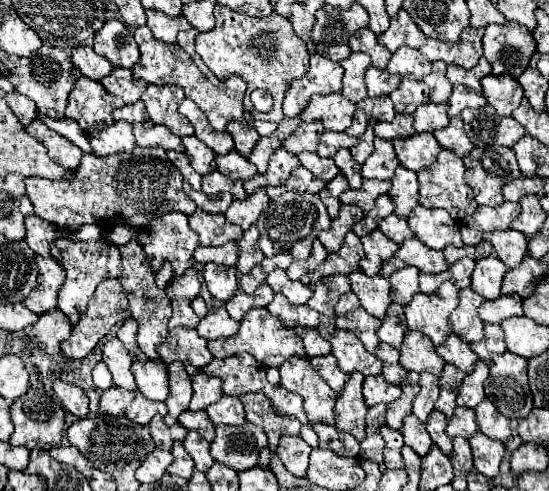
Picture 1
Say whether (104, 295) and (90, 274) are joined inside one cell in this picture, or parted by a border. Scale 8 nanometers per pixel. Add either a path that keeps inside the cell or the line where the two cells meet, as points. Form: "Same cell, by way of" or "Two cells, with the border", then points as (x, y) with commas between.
Two cells, with the border (72, 325), (75, 325), (78, 319), (85, 313), (87, 304), (95, 293), (97, 286), (106, 279), (117, 279)

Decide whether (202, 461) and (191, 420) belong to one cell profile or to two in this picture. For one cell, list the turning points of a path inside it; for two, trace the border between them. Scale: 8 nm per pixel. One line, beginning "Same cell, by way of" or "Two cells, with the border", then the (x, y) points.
Two cells, with the border (188, 431), (194, 430), (195, 432), (198, 432), (199, 434), (201, 434), (203, 438), (206, 438), (210, 443)

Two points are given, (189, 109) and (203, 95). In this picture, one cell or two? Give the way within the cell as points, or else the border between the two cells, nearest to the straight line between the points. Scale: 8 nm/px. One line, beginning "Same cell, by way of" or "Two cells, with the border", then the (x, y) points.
Two cells, with the border (186, 97), (193, 100), (203, 110), (207, 120), (209, 120), (209, 124), (215, 130), (225, 131)

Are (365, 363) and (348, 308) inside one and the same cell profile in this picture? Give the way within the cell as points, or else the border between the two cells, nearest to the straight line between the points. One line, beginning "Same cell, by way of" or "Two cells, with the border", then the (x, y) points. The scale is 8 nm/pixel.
Two cells, with the border (336, 329), (349, 330), (349, 332), (352, 332), (361, 340), (362, 345), (371, 354), (375, 354)

